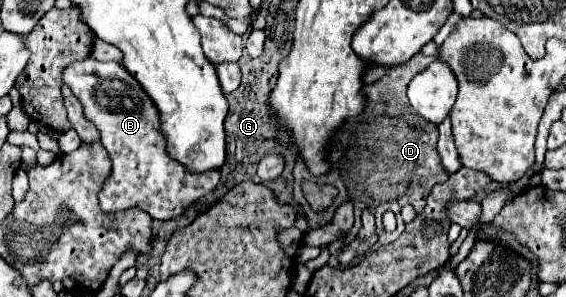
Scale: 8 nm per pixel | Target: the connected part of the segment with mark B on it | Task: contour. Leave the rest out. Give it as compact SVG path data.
M86 57L72 63L64 71L64 83L80 99L84 117L98 127L100 143L112 161L110 179L104 181L98 195L102 211L124 211L130 207L140 207L152 219L168 221L182 215L194 201L216 189L220 171L212 169L208 173L192 175L186 173L178 161L166 155L166 141L158 131L158 111L140 83L120 63L102 63Z

